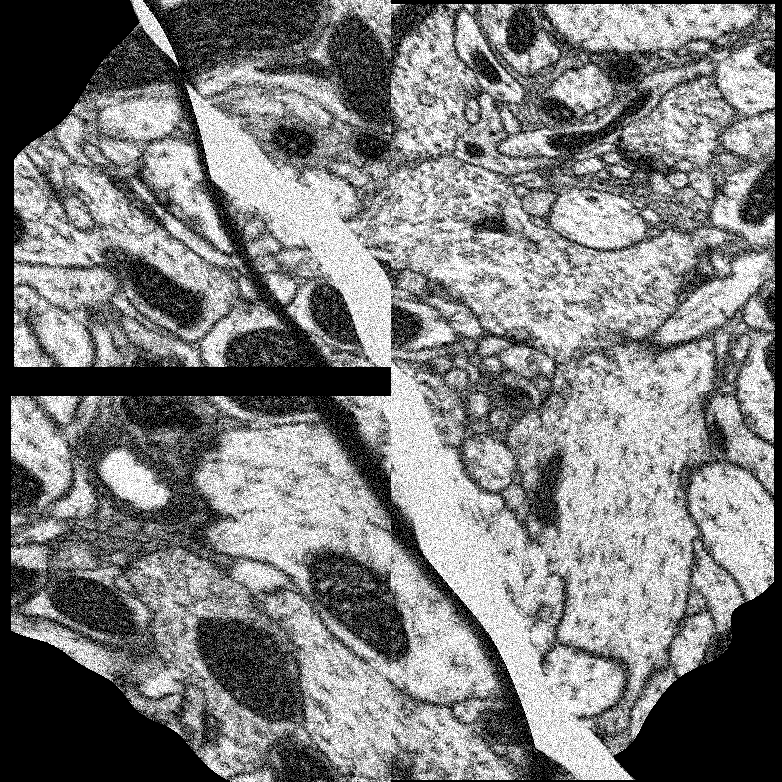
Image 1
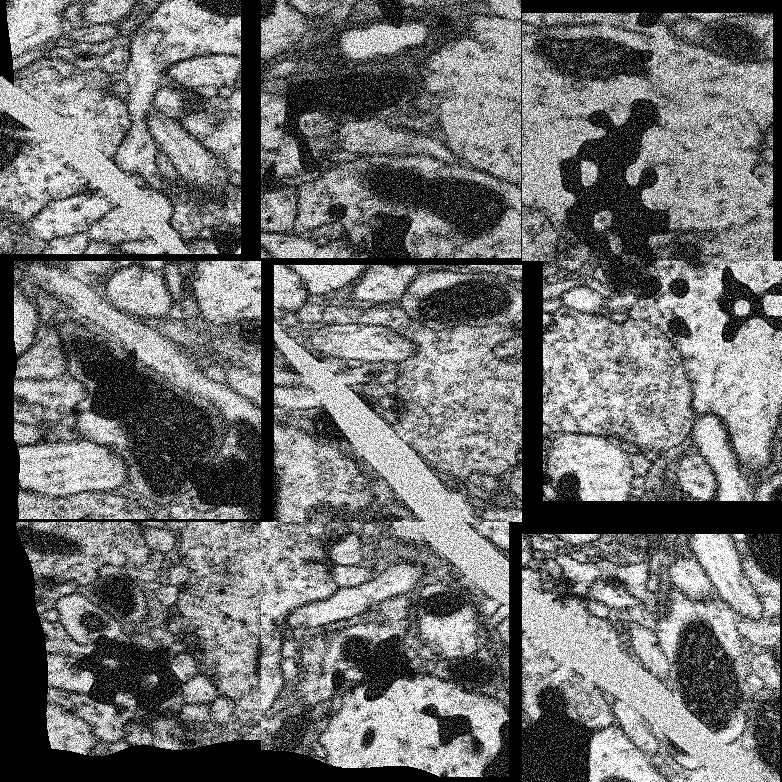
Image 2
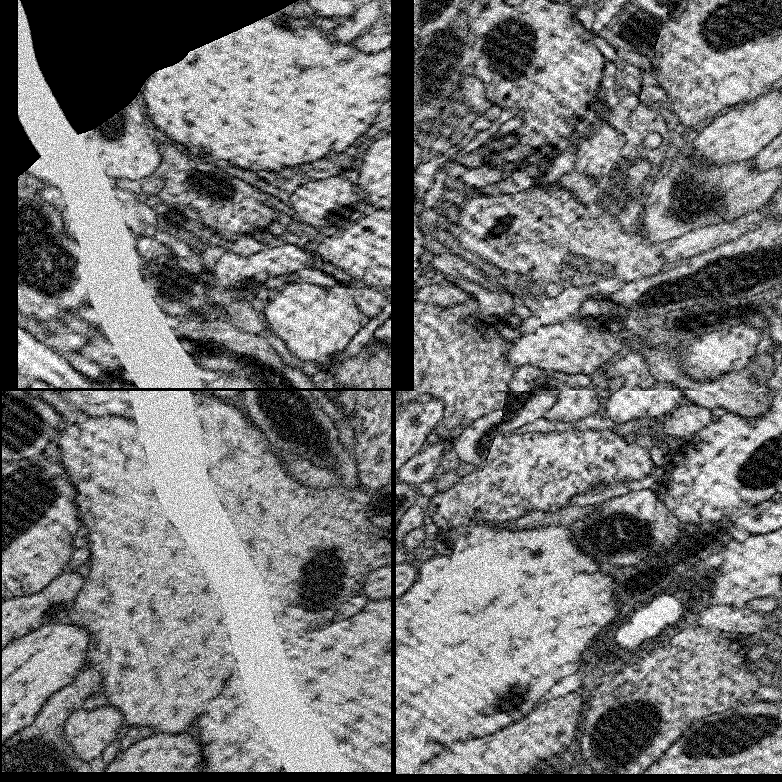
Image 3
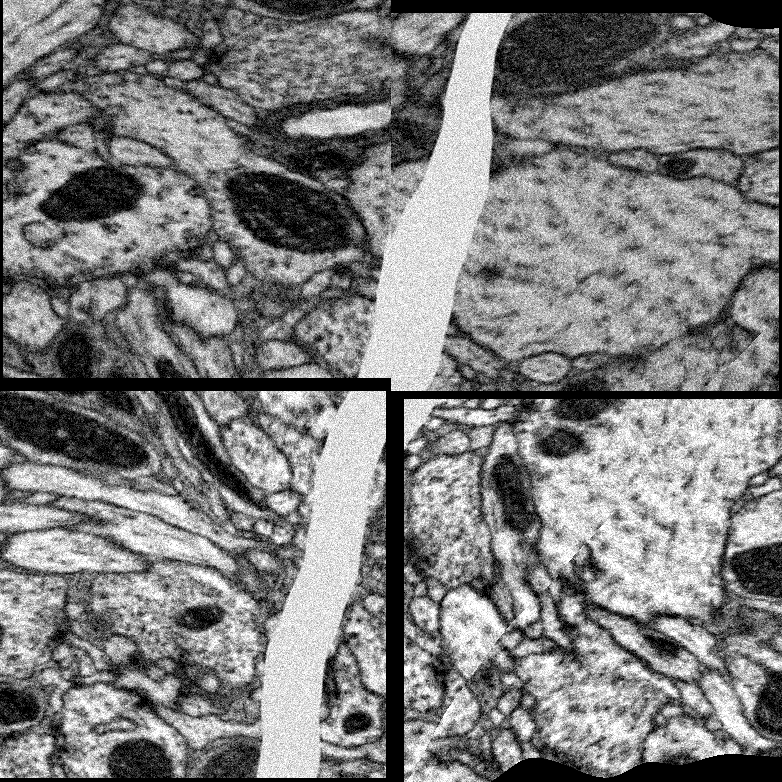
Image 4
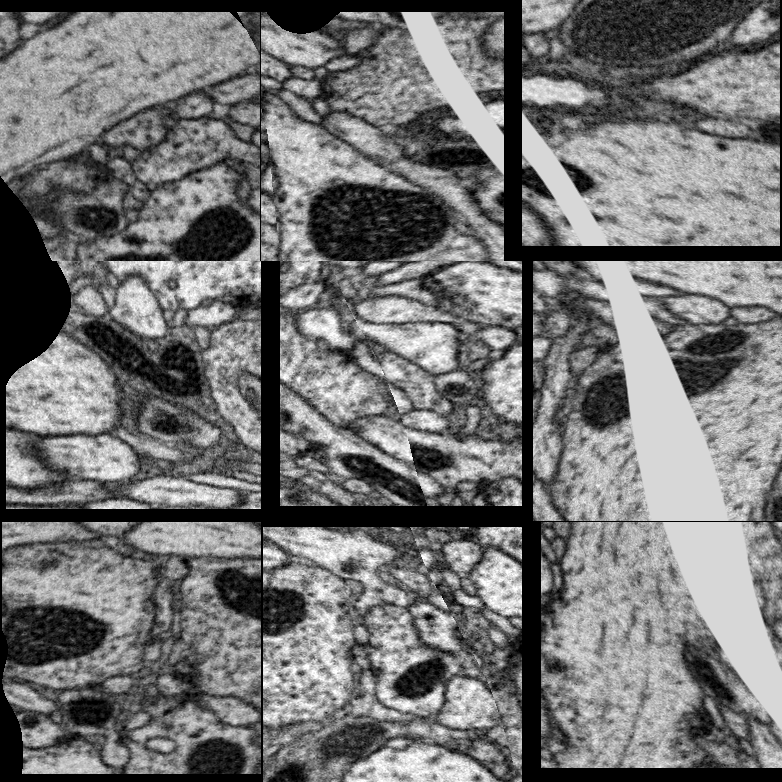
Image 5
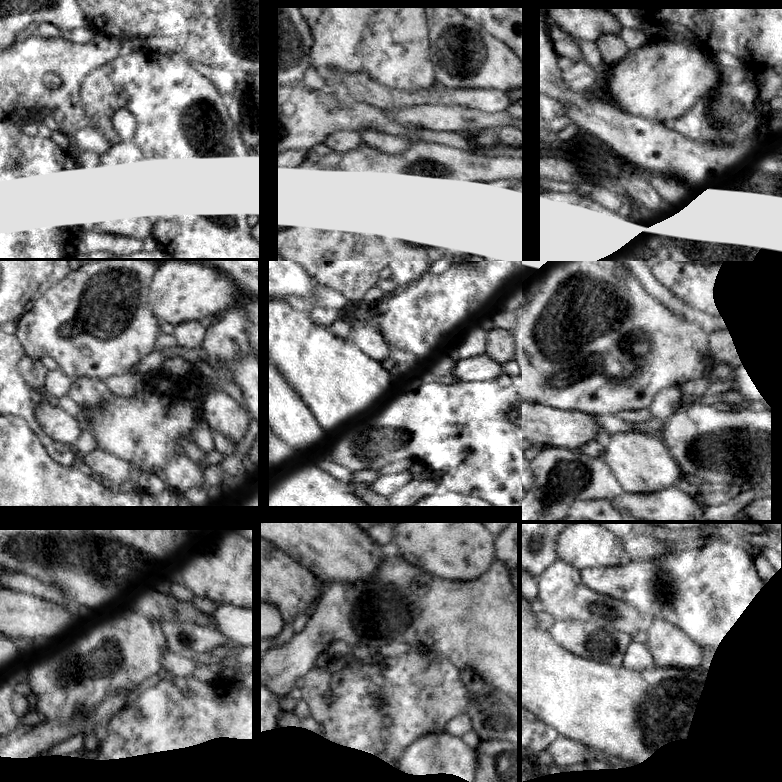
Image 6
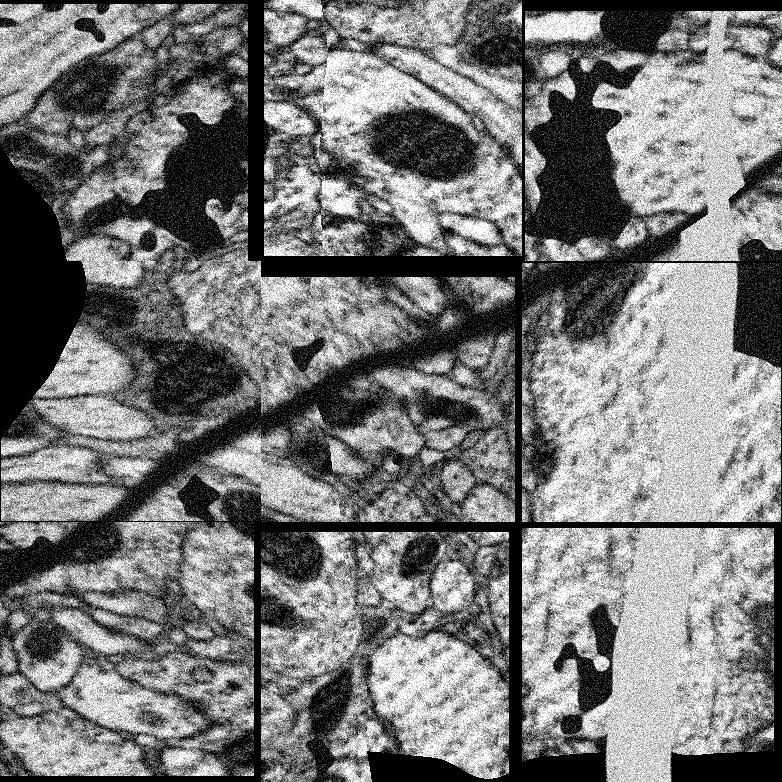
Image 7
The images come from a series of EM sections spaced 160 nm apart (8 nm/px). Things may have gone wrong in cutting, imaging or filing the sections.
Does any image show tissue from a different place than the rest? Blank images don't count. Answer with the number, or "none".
6

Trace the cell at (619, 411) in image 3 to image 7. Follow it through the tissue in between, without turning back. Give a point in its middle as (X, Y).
(329, 194)

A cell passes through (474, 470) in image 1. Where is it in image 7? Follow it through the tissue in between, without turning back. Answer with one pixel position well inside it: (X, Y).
(630, 232)

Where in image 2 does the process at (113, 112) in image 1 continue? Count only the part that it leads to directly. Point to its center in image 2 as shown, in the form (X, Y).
(143, 293)

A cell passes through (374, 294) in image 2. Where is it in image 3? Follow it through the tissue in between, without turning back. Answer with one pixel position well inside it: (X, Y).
(581, 398)

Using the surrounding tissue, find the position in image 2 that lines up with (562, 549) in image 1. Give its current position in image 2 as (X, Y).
(720, 235)

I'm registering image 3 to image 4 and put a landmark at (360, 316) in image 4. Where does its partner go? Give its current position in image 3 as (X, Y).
(508, 492)

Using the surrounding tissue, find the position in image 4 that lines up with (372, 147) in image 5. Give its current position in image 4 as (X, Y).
(280, 141)

